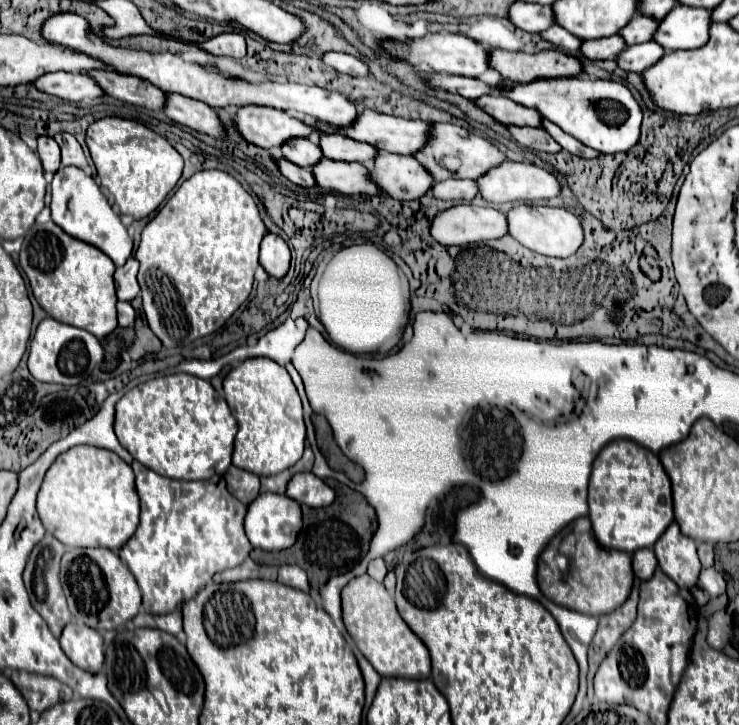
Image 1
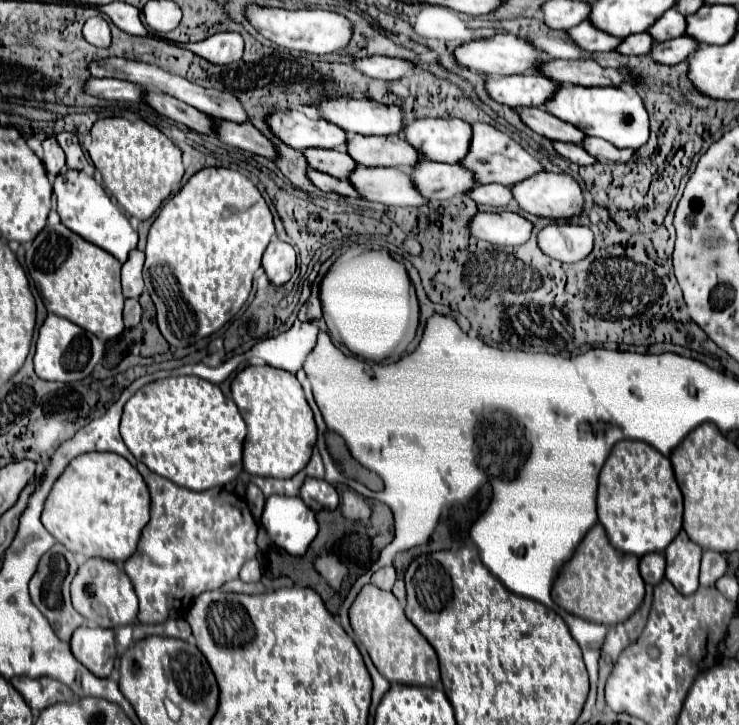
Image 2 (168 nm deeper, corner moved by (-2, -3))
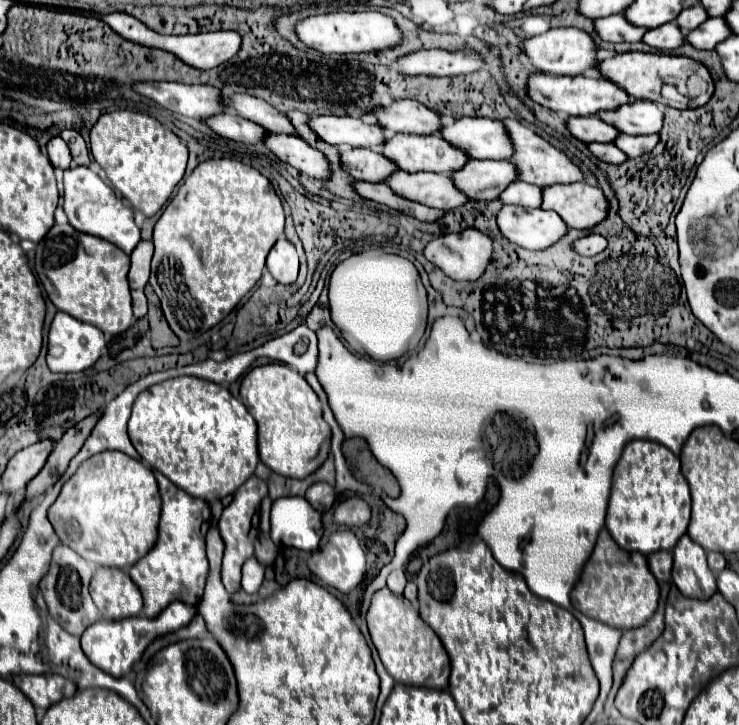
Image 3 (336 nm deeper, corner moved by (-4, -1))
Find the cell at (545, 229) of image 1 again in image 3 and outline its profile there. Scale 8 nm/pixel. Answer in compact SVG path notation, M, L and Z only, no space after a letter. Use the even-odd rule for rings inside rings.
M590 233L586 237L580 237L572 243L572 249L578 253L578 255L584 255L584 257L592 257L596 253L600 253L604 247L608 245L608 241L598 235L598 233Z

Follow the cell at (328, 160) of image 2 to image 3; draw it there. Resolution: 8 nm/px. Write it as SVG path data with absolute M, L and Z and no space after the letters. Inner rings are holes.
M344 149L340 151L340 161L342 169L358 181L384 181L392 171L398 167L388 161L384 155L372 149Z

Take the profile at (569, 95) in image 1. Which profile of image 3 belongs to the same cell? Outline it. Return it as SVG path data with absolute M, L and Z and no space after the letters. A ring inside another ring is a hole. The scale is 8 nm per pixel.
M632 99L632 103L628 103L628 107L620 107L620 111L600 111L596 117L612 123L612 127L626 135L652 135L662 129L664 111L658 103Z

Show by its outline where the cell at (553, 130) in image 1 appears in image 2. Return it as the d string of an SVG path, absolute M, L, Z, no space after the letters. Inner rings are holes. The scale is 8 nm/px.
M588 137L582 147L590 149L600 163L626 163L634 155L634 149L618 149L600 137Z

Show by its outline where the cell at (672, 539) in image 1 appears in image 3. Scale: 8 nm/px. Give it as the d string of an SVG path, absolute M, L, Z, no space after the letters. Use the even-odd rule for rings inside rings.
M682 535L672 555L672 581L684 595L708 599L712 593L716 593L714 573L708 569L706 551L698 543L694 543L688 535Z

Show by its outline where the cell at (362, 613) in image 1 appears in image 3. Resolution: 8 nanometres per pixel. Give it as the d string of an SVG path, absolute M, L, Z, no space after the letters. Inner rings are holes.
M386 587L376 591L372 595L370 609L366 613L366 623L372 643L380 655L380 661L384 663L386 671L392 675L396 683L432 687L432 689L448 687L448 675L450 675L448 655L438 635L420 619L418 611L406 597L396 595Z

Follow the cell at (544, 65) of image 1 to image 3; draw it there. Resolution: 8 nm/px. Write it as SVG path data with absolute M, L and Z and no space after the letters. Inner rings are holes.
M622 53L616 55L612 59L600 61L596 65L596 71L616 83L620 89L628 91L628 95L632 95L634 99L648 99L654 103L662 103L662 105L670 105L676 109L696 109L700 105L704 105L712 93L714 93L714 81L708 73L708 69L688 57L674 57L674 55L658 55L658 53ZM670 83L676 87L676 91L684 97L682 101L668 101L662 97L662 85Z

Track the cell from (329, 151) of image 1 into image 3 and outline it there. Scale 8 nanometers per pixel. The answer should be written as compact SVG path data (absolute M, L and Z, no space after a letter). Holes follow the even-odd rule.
M396 133L384 141L380 153L388 155L402 171L434 171L452 173L468 161L468 157L440 139L438 135L404 135Z

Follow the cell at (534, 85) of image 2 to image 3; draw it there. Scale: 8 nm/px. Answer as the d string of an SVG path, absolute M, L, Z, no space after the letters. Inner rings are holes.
M530 75L528 95L534 103L540 103L562 117L586 117L602 109L616 109L630 101L628 93L602 77L568 77L568 75Z

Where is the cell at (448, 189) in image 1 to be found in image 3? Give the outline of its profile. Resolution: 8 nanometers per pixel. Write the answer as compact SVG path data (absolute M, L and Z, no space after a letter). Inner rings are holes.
M516 181L516 183L510 183L504 193L500 193L500 201L506 205L540 207L542 195L540 195L540 187L524 183L524 181Z

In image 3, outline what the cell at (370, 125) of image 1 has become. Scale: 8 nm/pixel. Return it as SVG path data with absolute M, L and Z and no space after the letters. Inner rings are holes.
M460 117L444 123L438 135L454 147L468 151L470 159L508 159L512 155L512 141L500 121Z

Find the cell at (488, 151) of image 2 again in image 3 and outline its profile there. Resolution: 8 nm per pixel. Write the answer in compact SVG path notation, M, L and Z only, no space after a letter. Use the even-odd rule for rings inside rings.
M504 119L504 127L508 127L508 135L512 135L512 143L516 143L516 155L508 159L510 163L516 163L516 175L520 175L520 181L546 187L554 183L574 183L582 181L582 173L576 165L570 163L570 159L554 149L548 141L538 137L530 125L518 121L518 119Z

